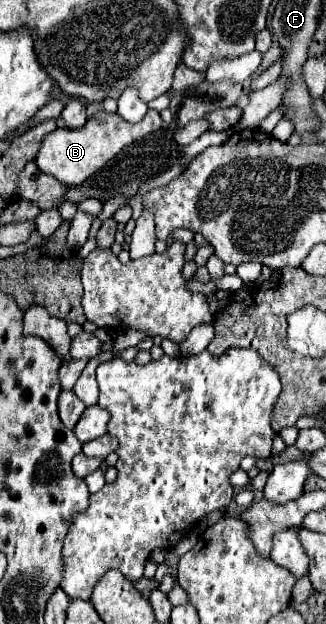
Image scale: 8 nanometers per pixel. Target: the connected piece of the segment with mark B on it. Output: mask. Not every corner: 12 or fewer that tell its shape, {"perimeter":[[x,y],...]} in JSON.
{"perimeter":[[158,111],[140,123],[118,113],[56,129],[36,165],[74,187],[124,147],[162,127]]}

